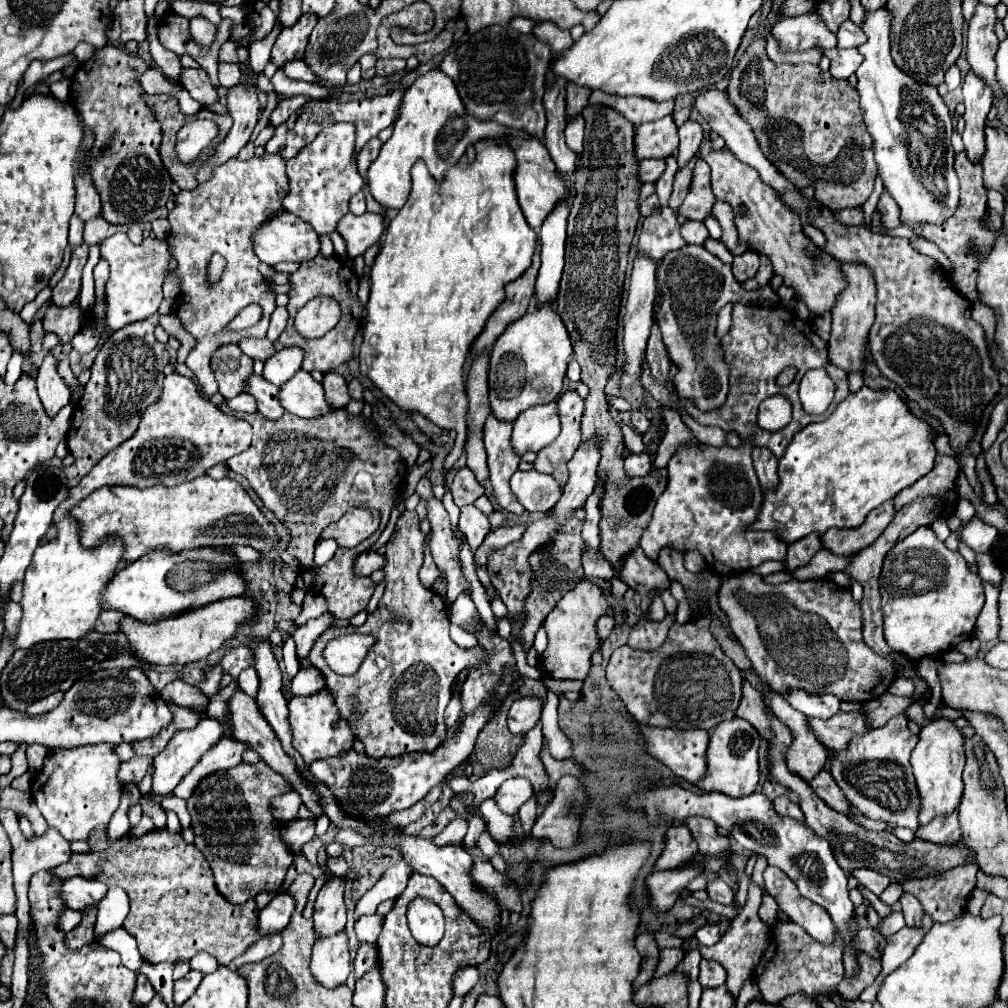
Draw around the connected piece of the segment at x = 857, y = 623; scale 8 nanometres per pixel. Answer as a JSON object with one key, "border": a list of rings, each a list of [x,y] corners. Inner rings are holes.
{"border":[[[747,570],[741,574],[725,576],[717,596],[719,608],[729,618],[731,632],[747,650],[747,656],[759,676],[767,684],[771,684],[777,694],[783,694],[787,688],[803,688],[809,694],[835,694],[837,698],[845,698],[847,702],[867,702],[867,697],[879,698],[883,692],[887,692],[889,684],[895,680],[893,660],[875,656],[875,652],[871,652],[871,648],[863,644],[859,602],[853,602],[847,588],[837,586],[827,578],[809,582],[791,580],[787,584],[767,584],[763,582],[763,576]],[[875,666],[885,666],[885,674],[881,674]]]}

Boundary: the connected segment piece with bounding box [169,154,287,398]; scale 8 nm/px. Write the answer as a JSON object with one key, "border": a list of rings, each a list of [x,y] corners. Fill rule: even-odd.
{"border":[[[265,154],[245,162],[231,158],[215,170],[215,176],[207,184],[199,184],[189,192],[179,192],[175,208],[169,212],[169,244],[179,262],[179,268],[169,274],[181,276],[181,296],[175,314],[197,340],[197,346],[185,364],[197,378],[205,398],[217,394],[217,384],[209,368],[211,354],[223,344],[237,344],[241,338],[265,338],[267,334],[271,312],[275,310],[275,294],[267,292],[269,282],[265,282],[257,270],[259,258],[251,250],[251,232],[255,232],[267,216],[283,212],[279,204],[283,196],[287,196],[287,174],[285,160],[279,154]],[[213,254],[221,254],[227,264],[221,278],[211,284],[207,278],[207,266]],[[249,304],[259,304],[263,308],[261,322],[245,330],[227,330],[239,310]]]}

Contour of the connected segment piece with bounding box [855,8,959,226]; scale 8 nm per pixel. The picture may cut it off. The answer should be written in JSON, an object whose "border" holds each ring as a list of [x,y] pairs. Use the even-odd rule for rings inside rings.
{"border":[[[879,8],[879,12],[865,12],[865,24],[861,28],[863,32],[867,32],[869,40],[867,44],[859,46],[859,54],[863,54],[863,62],[855,72],[859,78],[857,92],[861,96],[863,120],[873,138],[875,162],[879,166],[879,174],[885,182],[885,188],[901,208],[901,222],[907,226],[915,222],[941,224],[951,214],[955,214],[955,208],[959,206],[959,182],[953,170],[953,148],[949,140],[945,140],[941,164],[937,166],[937,170],[923,168],[917,154],[911,152],[909,132],[901,120],[901,106],[905,100],[909,100],[905,96],[923,100],[923,98],[937,98],[939,94],[935,86],[919,84],[911,76],[907,76],[901,68],[897,68],[897,64],[889,54],[889,26],[891,26],[891,14],[885,12],[885,8]]]}

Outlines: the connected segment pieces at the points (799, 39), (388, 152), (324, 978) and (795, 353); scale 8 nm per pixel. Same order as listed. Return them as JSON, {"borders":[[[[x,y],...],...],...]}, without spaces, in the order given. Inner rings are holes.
{"borders":[[[[817,12],[781,20],[771,32],[779,40],[783,50],[807,50],[815,46],[829,50],[837,46],[835,34],[827,30],[823,20],[819,20]]],[[[429,70],[427,74],[419,76],[411,86],[409,90],[405,92],[405,98],[403,98],[403,104],[401,104],[401,110],[399,110],[399,120],[395,122],[393,126],[393,136],[383,144],[379,156],[371,162],[369,170],[367,170],[367,186],[369,186],[369,192],[371,196],[387,210],[401,210],[403,204],[405,204],[405,198],[407,198],[407,192],[411,188],[411,166],[417,162],[417,160],[423,160],[429,168],[429,174],[433,180],[443,180],[447,170],[453,168],[455,164],[461,162],[463,154],[465,154],[465,148],[467,144],[473,144],[477,142],[479,138],[493,138],[493,136],[506,136],[509,140],[515,139],[529,139],[533,138],[522,130],[509,130],[497,122],[481,122],[473,116],[467,114],[467,110],[463,108],[463,102],[459,100],[459,94],[455,92],[455,84],[451,84],[451,78],[449,76],[443,76],[443,72],[435,72],[435,70]]],[[[347,932],[329,936],[329,940],[317,940],[311,956],[311,974],[315,982],[325,988],[337,988],[345,984],[351,972],[351,958],[347,948]]],[[[735,304],[735,308],[733,308],[733,324],[731,324],[729,332],[725,334],[725,338],[721,338],[721,348],[725,352],[725,360],[727,360],[727,366],[729,366],[729,372],[731,372],[727,404],[723,404],[723,408],[717,408],[715,412],[703,414],[703,412],[699,412],[699,408],[691,408],[691,404],[687,404],[687,400],[683,400],[685,408],[689,410],[689,414],[701,426],[719,426],[725,432],[735,430],[735,432],[739,432],[741,438],[753,438],[755,446],[771,448],[771,452],[777,458],[783,456],[783,452],[789,446],[789,442],[793,440],[795,432],[799,432],[801,428],[805,428],[811,422],[825,420],[825,416],[811,416],[811,414],[807,414],[803,410],[801,402],[799,402],[799,382],[801,382],[801,376],[807,370],[811,370],[811,368],[825,368],[829,378],[835,382],[835,398],[833,398],[829,410],[833,410],[841,400],[845,400],[849,396],[847,372],[827,364],[827,342],[817,336],[815,328],[811,324],[799,320],[791,312],[781,310],[779,306],[769,308],[769,312],[763,312],[761,308],[755,308],[755,306]],[[757,314],[763,314],[763,316],[757,318]],[[787,366],[795,366],[799,372],[797,372],[795,380],[787,388],[779,388],[775,384],[775,378]],[[775,394],[783,394],[791,402],[793,418],[779,432],[759,430],[757,424],[755,424],[757,408],[759,408],[759,404],[765,398],[775,396]]]]}

